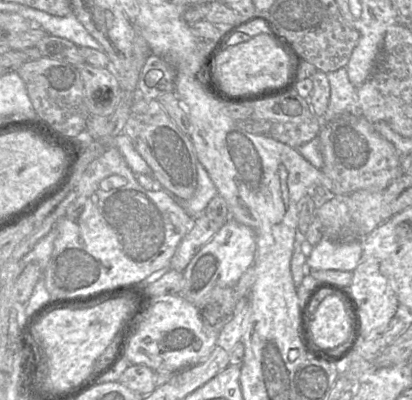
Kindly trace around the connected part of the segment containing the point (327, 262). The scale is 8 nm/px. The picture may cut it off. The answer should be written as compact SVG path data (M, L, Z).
M323 237L313 246L306 258L306 265L311 271L317 270L355 270L363 259L361 239L331 240Z

